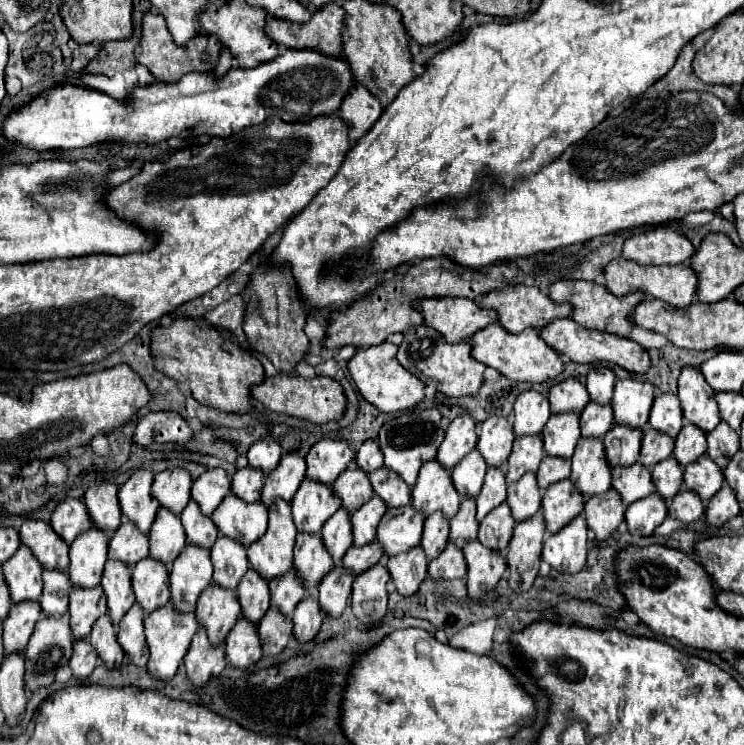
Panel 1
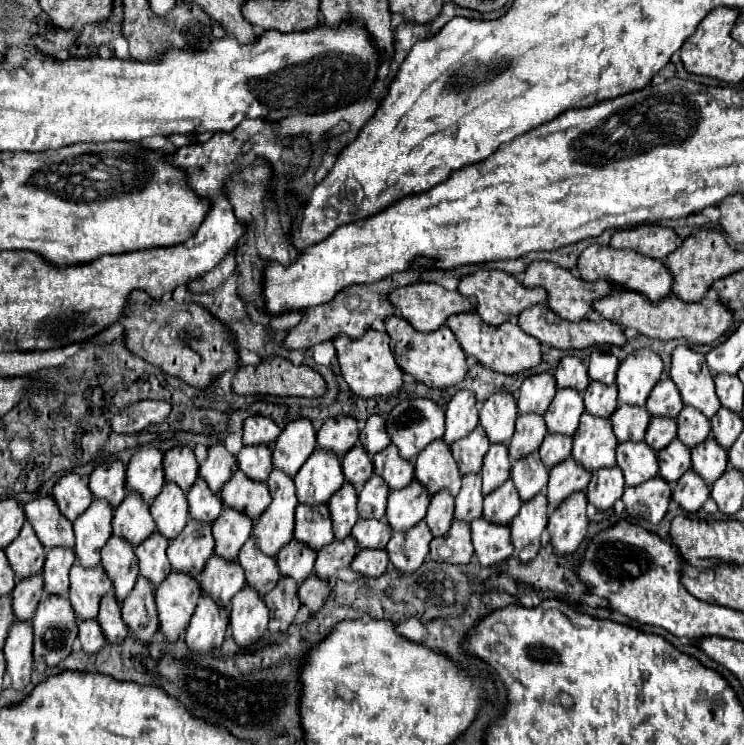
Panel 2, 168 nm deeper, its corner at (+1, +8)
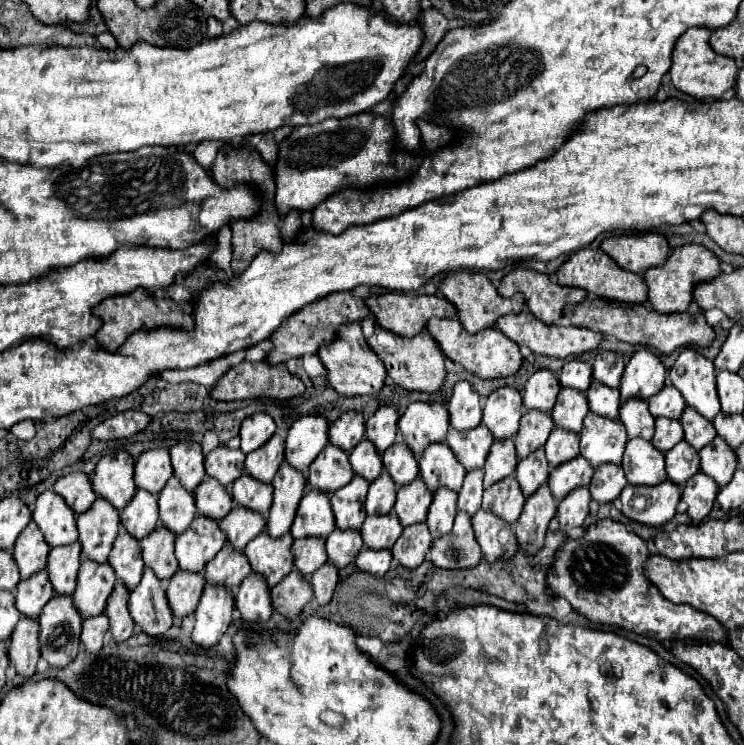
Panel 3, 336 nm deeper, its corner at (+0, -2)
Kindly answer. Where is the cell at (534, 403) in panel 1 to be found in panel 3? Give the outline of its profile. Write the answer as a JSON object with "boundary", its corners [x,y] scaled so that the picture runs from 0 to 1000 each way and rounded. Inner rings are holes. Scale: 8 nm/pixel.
{"boundary":[[[722,497],[706,515],[703,526],[703,545],[708,550],[727,550],[741,553],[754,518],[749,505],[741,497]]]}

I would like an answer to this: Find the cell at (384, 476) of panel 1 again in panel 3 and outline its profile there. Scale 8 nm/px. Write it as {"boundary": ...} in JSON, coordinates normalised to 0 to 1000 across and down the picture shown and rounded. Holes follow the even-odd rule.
{"boundary":[[[531,593],[526,601],[520,601],[515,609],[515,626],[534,652],[552,650],[563,639],[563,626],[555,607],[550,607],[550,601],[544,601],[539,593]]]}

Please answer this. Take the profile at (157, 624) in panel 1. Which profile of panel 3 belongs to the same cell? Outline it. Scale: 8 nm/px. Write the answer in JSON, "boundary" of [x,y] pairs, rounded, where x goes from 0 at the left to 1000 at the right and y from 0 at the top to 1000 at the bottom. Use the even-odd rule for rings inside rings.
{"boundary":[[[241,765],[224,784],[224,805],[227,816],[233,821],[233,830],[243,835],[251,830],[257,821],[262,821],[267,803],[276,789],[276,776],[273,770],[259,770]]]}

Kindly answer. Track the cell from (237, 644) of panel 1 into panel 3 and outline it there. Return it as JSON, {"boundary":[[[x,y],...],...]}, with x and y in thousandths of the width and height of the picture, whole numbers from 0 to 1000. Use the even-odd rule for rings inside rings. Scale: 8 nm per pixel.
{"boundary":[[[335,770],[316,797],[316,816],[329,835],[359,835],[364,830],[364,803],[356,779],[348,770]]]}

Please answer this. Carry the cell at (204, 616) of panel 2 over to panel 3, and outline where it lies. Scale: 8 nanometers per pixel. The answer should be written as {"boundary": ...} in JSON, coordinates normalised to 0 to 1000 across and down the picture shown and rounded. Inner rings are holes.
{"boundary":[[[281,787],[273,792],[262,821],[262,843],[257,859],[267,870],[289,867],[305,848],[313,824],[313,797],[302,789]]]}

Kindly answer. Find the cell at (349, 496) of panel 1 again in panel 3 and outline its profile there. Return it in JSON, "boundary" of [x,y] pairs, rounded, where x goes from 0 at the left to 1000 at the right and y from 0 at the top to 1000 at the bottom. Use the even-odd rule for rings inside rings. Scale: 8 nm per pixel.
{"boundary":[[[485,591],[474,607],[469,609],[469,620],[474,626],[474,634],[483,636],[485,642],[491,642],[493,647],[501,647],[504,642],[509,642],[515,623],[512,623],[512,612],[507,609],[507,604],[501,601],[501,596],[496,591]]]}

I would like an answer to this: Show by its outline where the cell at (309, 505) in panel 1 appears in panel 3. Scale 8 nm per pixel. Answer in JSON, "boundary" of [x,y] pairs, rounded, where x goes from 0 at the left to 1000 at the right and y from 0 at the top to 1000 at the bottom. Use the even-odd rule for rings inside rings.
{"boundary":[[[440,596],[431,609],[421,617],[413,636],[413,658],[450,660],[474,644],[477,634],[472,631],[469,615],[461,604],[448,596]]]}

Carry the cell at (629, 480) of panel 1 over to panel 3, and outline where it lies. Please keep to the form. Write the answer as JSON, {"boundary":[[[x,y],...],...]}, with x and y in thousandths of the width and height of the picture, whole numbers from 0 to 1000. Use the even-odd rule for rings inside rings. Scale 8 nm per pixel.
{"boundary":[[[862,588],[843,593],[835,626],[843,647],[851,652],[883,652],[897,644],[894,612],[875,593]]]}

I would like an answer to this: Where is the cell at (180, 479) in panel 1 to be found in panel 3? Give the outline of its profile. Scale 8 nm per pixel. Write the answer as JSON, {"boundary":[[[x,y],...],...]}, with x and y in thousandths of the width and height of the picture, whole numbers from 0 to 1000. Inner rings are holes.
{"boundary":[[[241,593],[238,599],[230,601],[230,623],[235,639],[254,655],[257,660],[270,650],[276,642],[276,628],[273,628],[273,609],[270,599],[262,593]]]}

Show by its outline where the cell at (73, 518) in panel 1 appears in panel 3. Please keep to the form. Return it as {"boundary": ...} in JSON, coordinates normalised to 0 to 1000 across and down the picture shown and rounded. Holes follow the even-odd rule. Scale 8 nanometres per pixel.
{"boundary":[[[98,634],[79,642],[71,658],[87,671],[87,677],[101,687],[101,693],[117,687],[130,668],[130,663],[122,655],[122,644],[112,634]]]}

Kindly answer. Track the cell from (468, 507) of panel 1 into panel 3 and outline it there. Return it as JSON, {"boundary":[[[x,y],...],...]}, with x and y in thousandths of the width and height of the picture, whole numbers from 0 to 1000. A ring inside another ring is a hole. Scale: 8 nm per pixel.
{"boundary":[[[649,631],[628,634],[622,655],[617,658],[614,685],[622,685],[630,693],[636,693],[647,682],[647,666],[649,666]]]}

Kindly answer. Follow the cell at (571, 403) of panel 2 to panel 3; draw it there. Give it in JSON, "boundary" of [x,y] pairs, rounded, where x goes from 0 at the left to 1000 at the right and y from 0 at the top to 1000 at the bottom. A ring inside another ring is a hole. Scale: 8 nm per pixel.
{"boundary":[[[754,521],[749,542],[743,545],[741,561],[749,574],[757,574],[762,580],[781,580],[781,566],[789,558],[789,532],[770,521]]]}

